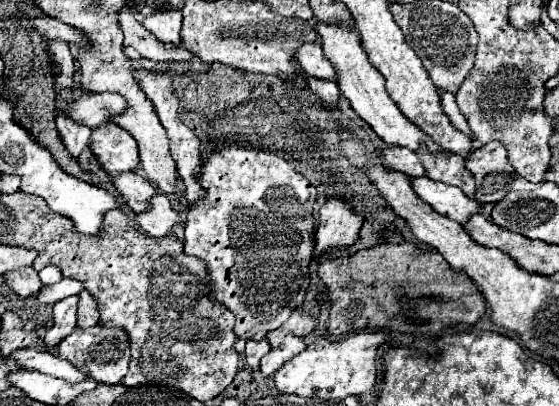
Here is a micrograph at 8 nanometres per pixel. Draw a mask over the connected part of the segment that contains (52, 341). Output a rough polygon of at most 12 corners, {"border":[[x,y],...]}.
{"border":[[78,296],[54,304],[54,326],[44,344],[56,348],[76,328]]}

